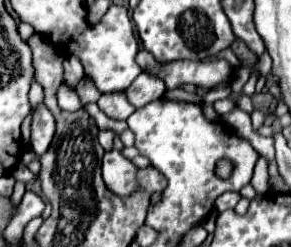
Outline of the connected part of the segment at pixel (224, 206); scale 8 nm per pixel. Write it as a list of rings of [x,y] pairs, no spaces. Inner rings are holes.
[[[225,193],[225,195],[221,195],[221,197],[215,201],[215,209],[217,209],[219,213],[223,213],[223,211],[227,211],[227,209],[233,209],[233,207],[239,203],[239,199],[241,199],[239,193]]]

